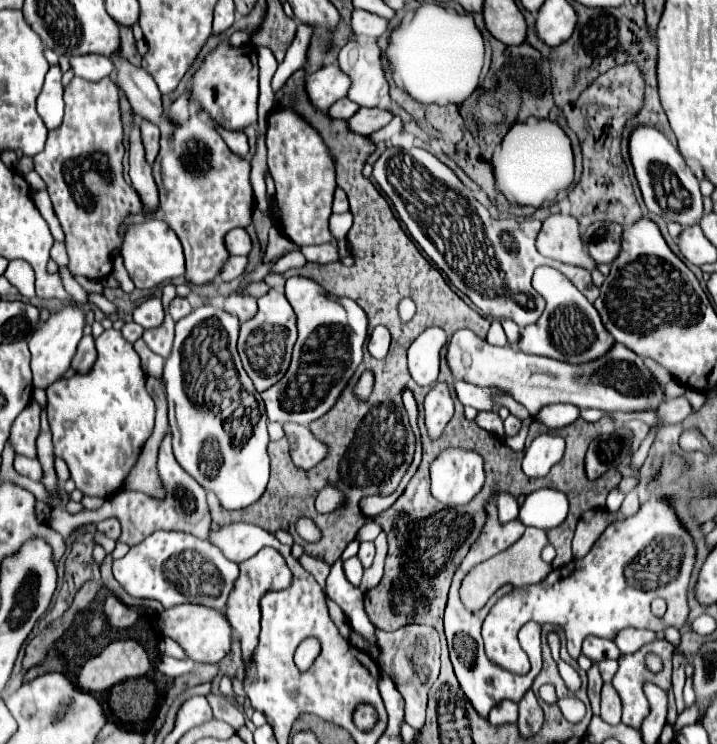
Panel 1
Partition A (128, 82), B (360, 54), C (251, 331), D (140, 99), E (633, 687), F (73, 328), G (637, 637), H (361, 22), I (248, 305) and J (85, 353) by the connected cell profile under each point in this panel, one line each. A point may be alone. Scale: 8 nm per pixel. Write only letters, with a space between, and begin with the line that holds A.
A D
B
C
E
F
G
H
I
J

